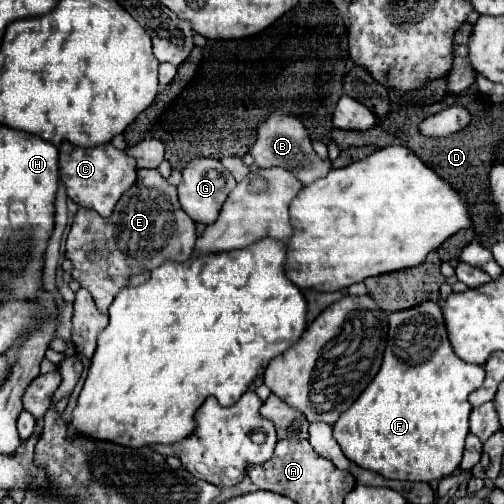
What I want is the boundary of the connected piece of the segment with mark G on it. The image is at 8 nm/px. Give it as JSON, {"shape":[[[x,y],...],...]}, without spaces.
{"shape":[[[200,157],[200,159],[192,159],[184,171],[182,171],[182,183],[178,185],[178,199],[182,209],[194,219],[200,221],[204,225],[210,225],[216,221],[222,203],[226,201],[228,193],[234,189],[236,181],[232,177],[232,173],[218,161],[212,157]]]}

